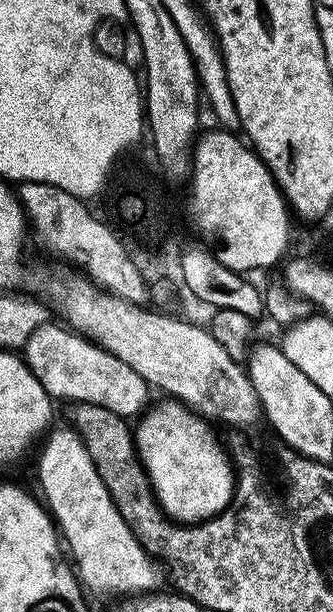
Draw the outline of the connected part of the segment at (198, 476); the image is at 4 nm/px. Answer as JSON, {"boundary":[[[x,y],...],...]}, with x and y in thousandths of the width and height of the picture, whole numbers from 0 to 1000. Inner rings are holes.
{"boundary":[[[498,655],[477,665],[453,663],[423,680],[408,703],[411,737],[450,791],[462,794],[462,812],[477,828],[520,853],[538,858],[580,858],[643,848],[691,833],[709,801],[709,763],[679,745],[655,711],[628,698],[622,686],[595,672],[550,657]]]}

